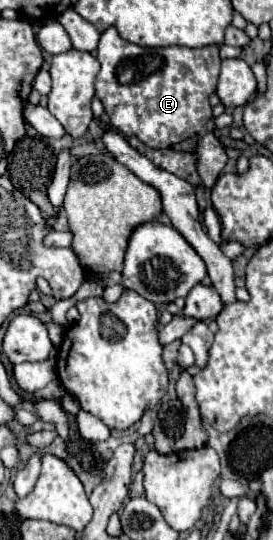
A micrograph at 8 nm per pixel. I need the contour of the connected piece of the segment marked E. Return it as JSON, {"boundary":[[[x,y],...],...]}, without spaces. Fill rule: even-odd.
{"boundary":[[[109,27],[97,47],[97,59],[101,63],[101,71],[95,83],[95,97],[103,103],[105,113],[111,119],[111,125],[125,137],[135,135],[139,141],[153,149],[165,149],[175,143],[181,143],[193,135],[197,135],[213,117],[209,95],[215,93],[221,57],[219,45],[207,45],[199,49],[189,47],[163,47],[163,49],[147,49],[135,43],[129,43],[119,37],[115,27]]]}

